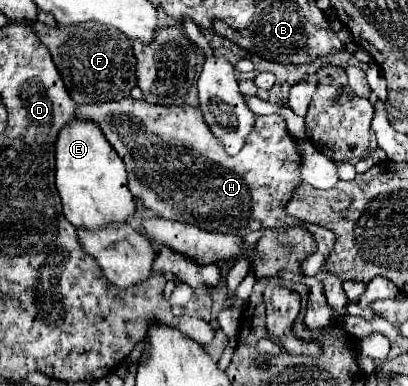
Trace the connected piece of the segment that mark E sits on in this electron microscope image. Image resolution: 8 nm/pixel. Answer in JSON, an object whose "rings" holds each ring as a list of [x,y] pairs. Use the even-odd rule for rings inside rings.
{"rings":[[[69,120],[57,134],[55,140],[55,186],[63,202],[63,214],[73,226],[85,226],[87,230],[99,230],[105,222],[127,222],[127,218],[135,212],[133,194],[127,188],[127,172],[125,164],[105,140],[101,128],[93,120]]]}

